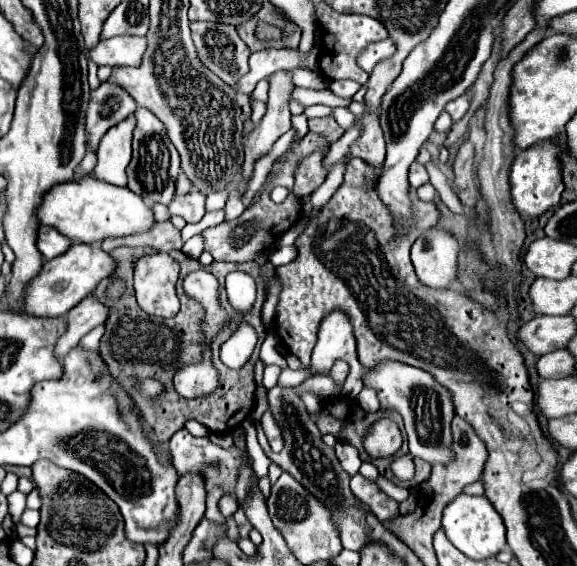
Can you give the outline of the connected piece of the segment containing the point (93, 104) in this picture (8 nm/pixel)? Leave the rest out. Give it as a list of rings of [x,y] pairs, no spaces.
[[[112,78],[102,82],[96,90],[90,90],[90,102],[86,110],[86,130],[90,132],[90,144],[96,150],[100,138],[108,128],[124,120],[136,110],[136,100]]]

